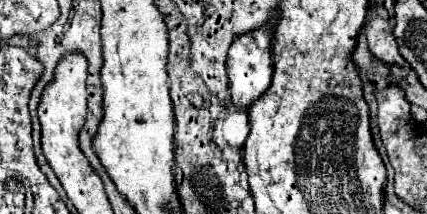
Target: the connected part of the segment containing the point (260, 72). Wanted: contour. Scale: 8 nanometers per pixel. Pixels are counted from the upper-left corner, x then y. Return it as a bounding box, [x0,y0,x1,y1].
[227,26,273,110]

